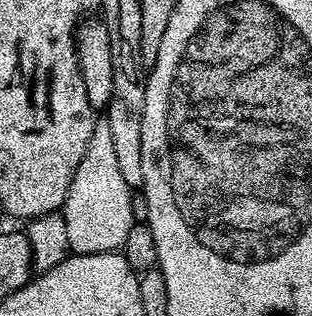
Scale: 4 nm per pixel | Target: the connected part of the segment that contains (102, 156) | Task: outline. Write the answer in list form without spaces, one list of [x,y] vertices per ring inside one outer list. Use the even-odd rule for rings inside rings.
[[[107,119],[97,120],[92,126],[86,155],[82,155],[78,171],[74,171],[70,191],[64,200],[62,214],[69,250],[73,254],[115,253],[123,250],[126,235],[130,235],[130,227],[134,224],[132,197],[133,190],[129,189],[126,179],[122,179],[122,171],[118,168],[110,123]]]

